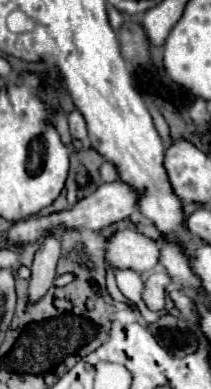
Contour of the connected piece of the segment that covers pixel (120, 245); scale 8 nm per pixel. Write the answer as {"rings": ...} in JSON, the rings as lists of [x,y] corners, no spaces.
{"rings":[[[124,228],[108,238],[104,260],[116,270],[130,268],[134,272],[146,272],[156,266],[158,256],[160,248],[154,240],[142,236],[134,228]]]}

